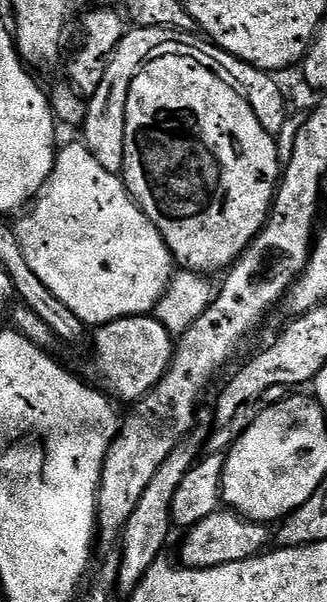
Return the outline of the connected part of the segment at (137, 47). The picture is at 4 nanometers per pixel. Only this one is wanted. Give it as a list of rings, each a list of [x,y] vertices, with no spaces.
[[[133,27],[126,30],[123,41],[109,58],[107,73],[103,73],[103,82],[93,95],[88,96],[83,124],[83,142],[89,148],[95,161],[103,165],[111,174],[120,176],[125,170],[125,118],[127,117],[127,93],[135,73],[144,65],[145,60],[158,54],[167,39],[167,32],[154,27]]]

